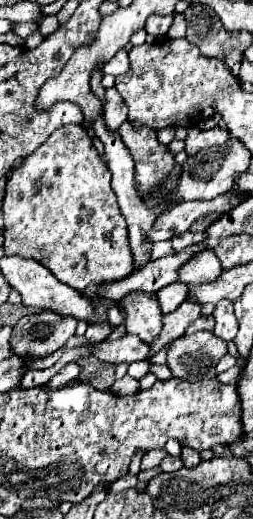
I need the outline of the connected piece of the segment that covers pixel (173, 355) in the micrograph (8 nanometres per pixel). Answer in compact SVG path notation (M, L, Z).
M197 332L191 336L177 338L169 352L167 352L167 366L171 368L173 376L195 382L203 378L215 378L215 366L217 362L227 354L227 342L221 338L215 338L213 332Z

